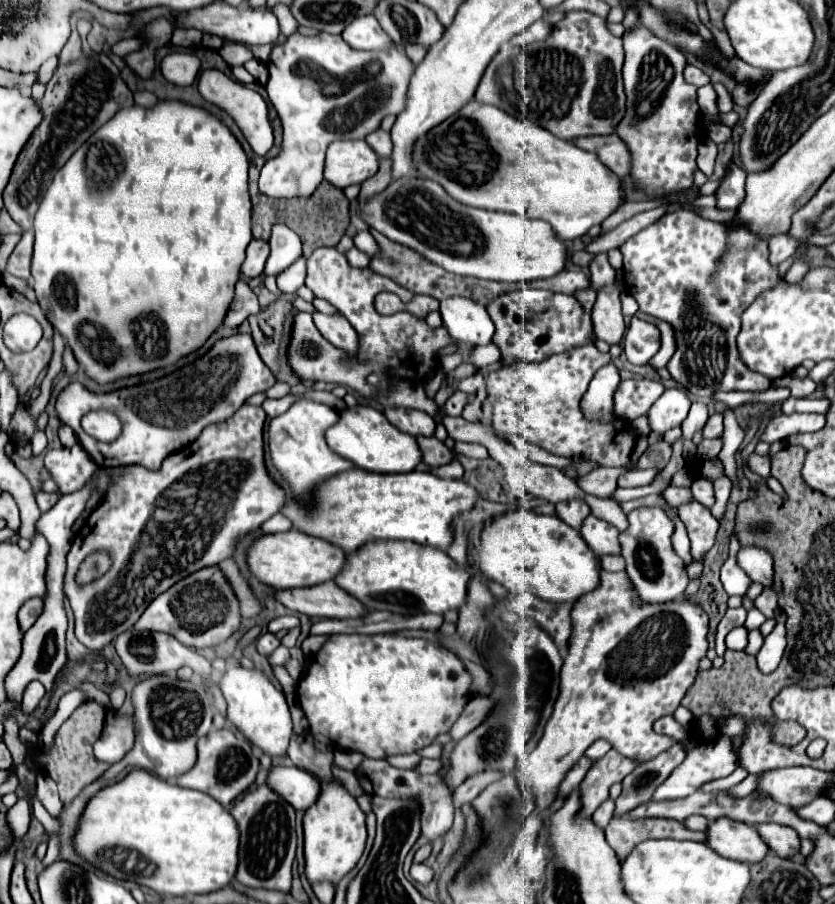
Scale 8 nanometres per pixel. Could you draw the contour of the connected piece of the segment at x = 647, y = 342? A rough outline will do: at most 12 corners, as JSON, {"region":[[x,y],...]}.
{"region":[[632,318],[624,352],[636,366],[660,350],[660,330]]}

